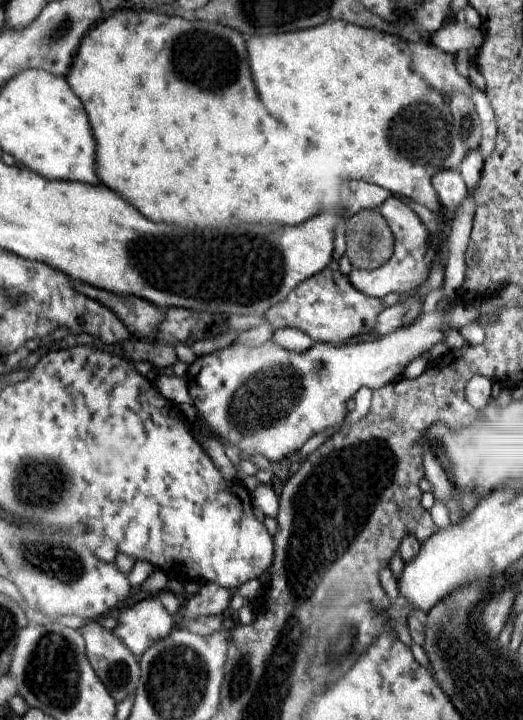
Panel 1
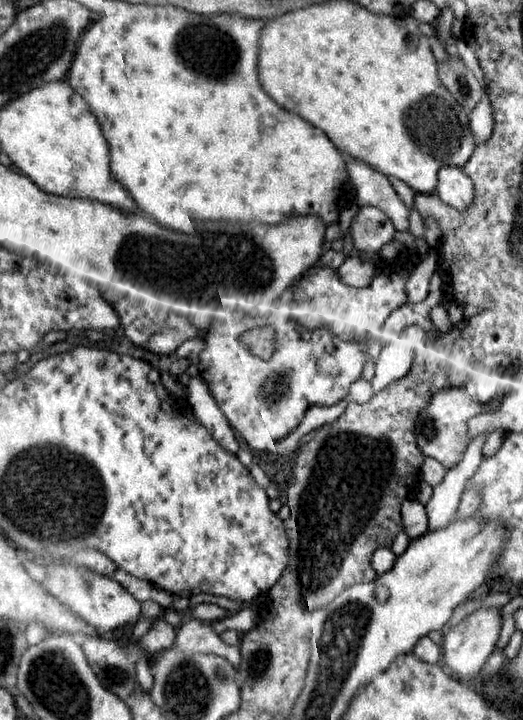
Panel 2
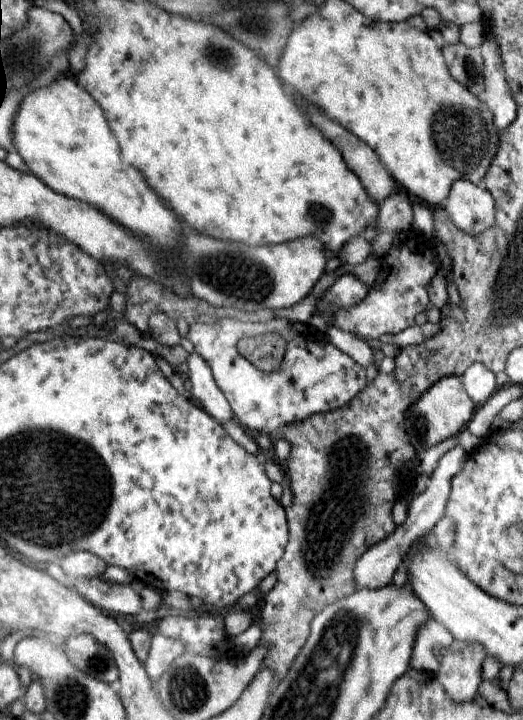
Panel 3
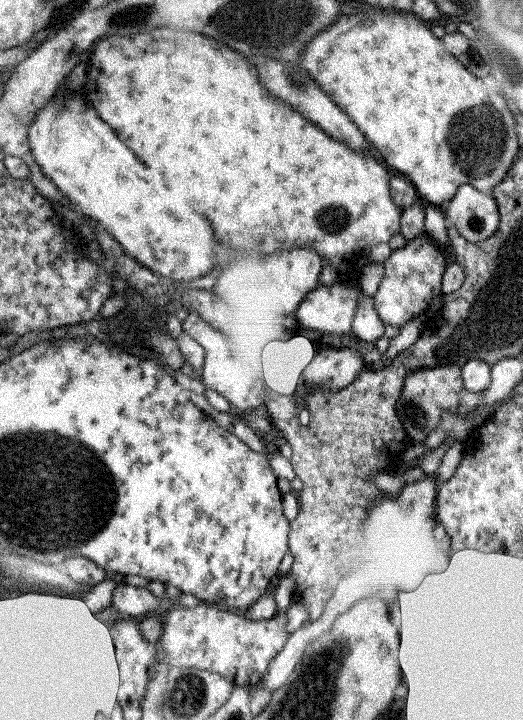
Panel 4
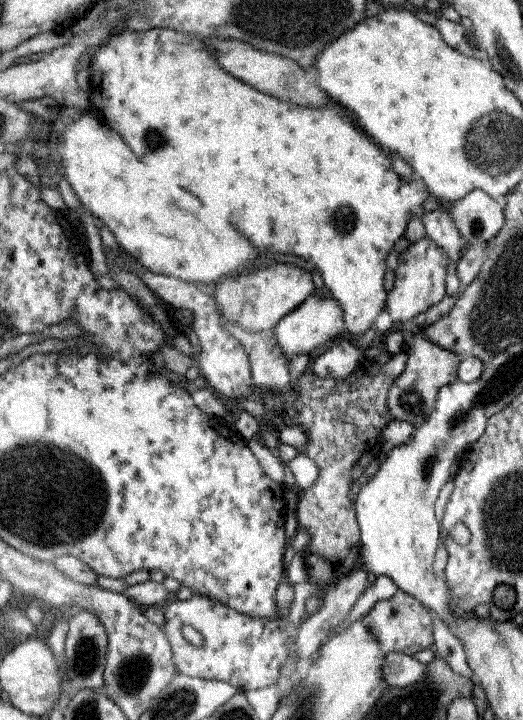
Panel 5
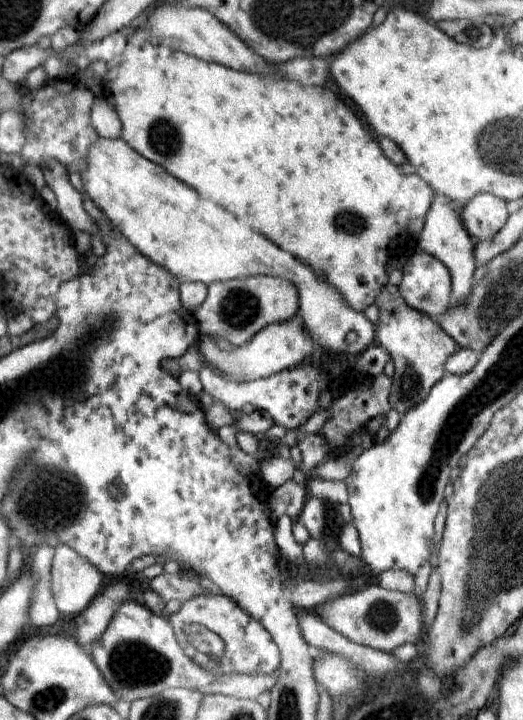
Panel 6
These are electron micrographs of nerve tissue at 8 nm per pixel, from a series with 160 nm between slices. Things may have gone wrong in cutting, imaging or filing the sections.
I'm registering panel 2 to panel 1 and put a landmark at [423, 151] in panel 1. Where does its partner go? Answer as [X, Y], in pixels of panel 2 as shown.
[416, 142]

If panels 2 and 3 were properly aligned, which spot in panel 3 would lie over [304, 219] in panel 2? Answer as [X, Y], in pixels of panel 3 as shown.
[311, 228]

